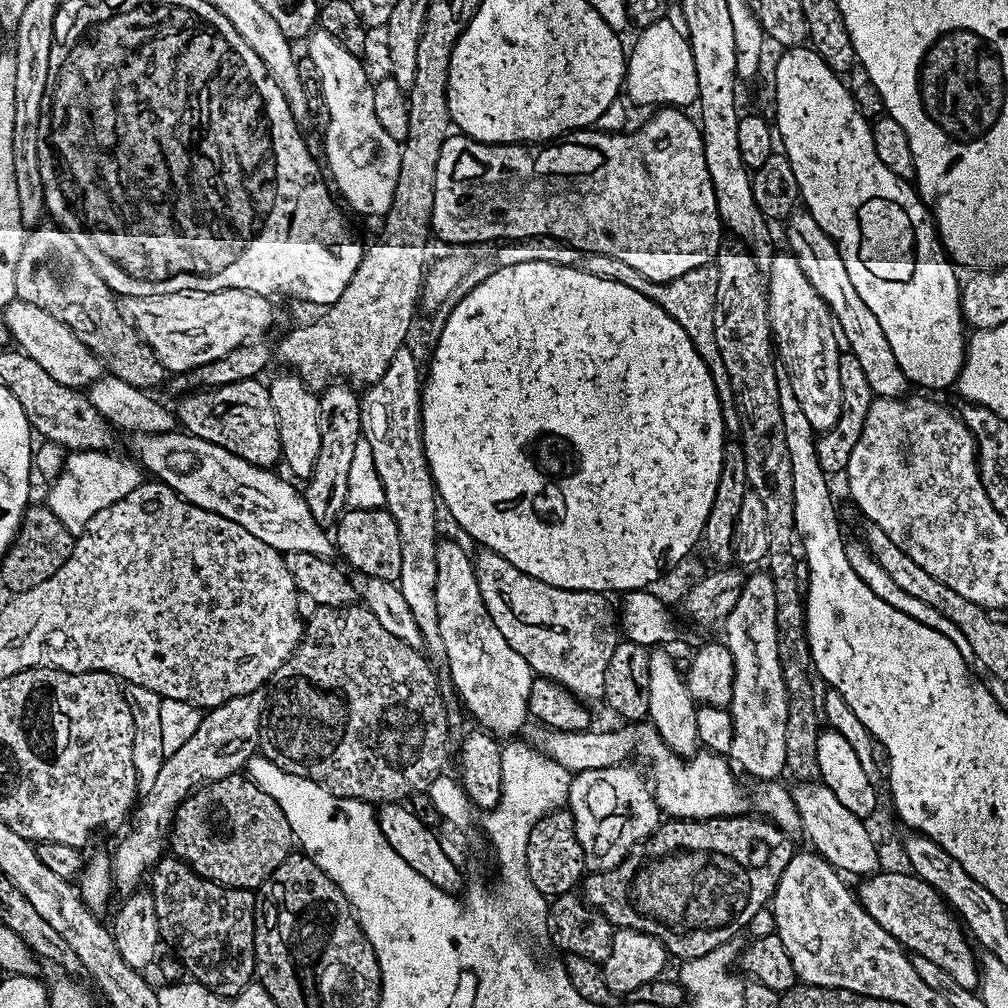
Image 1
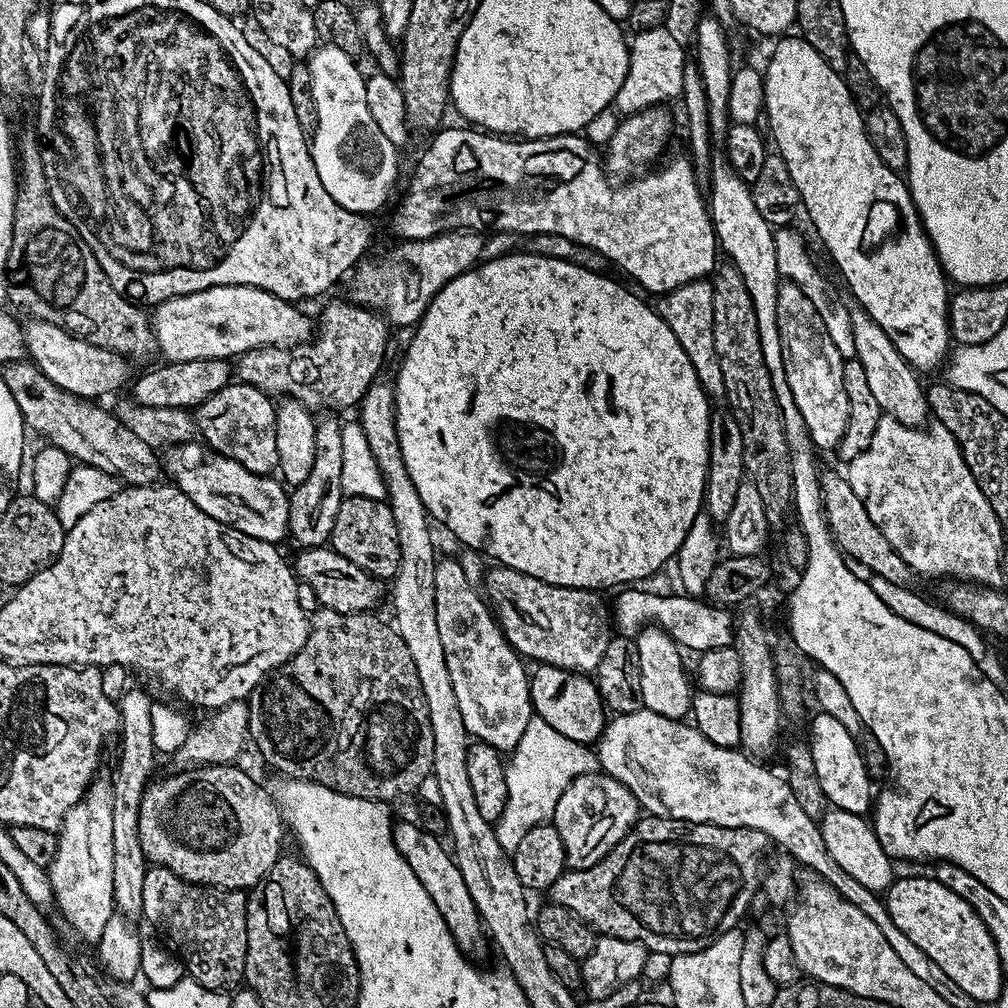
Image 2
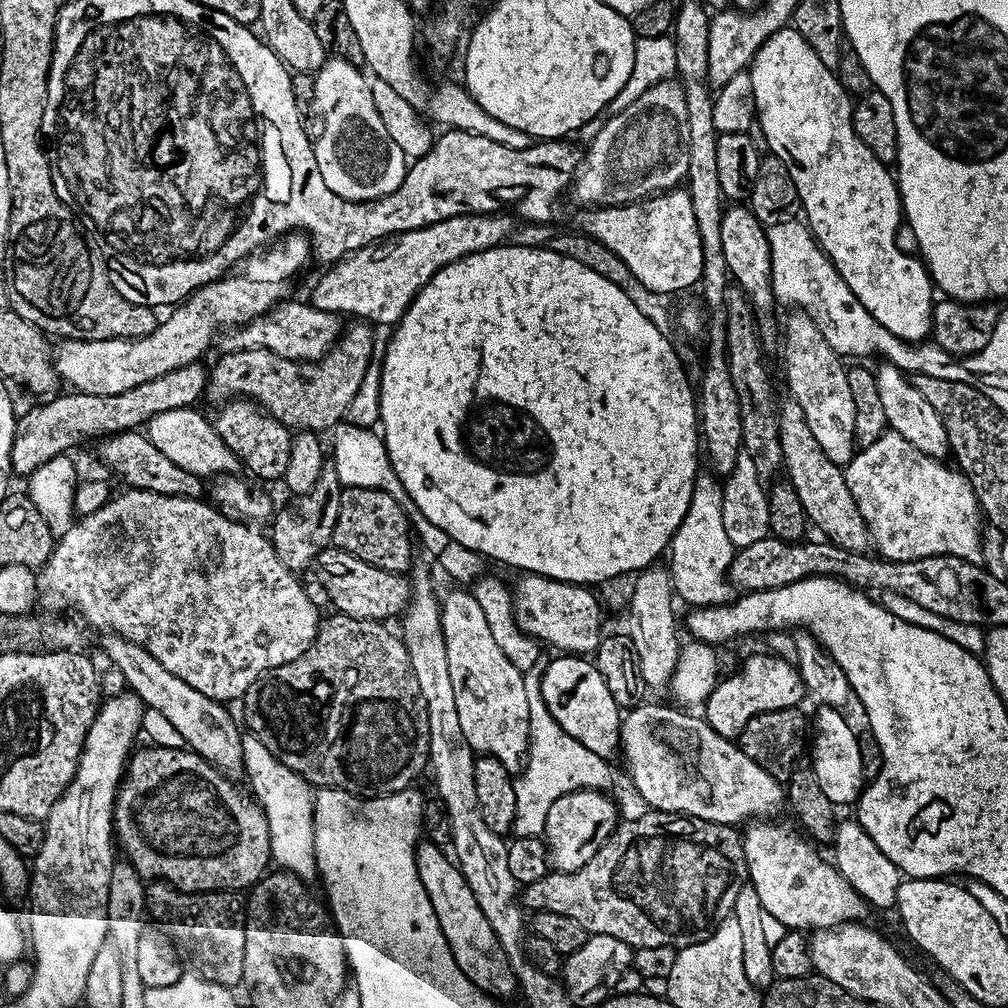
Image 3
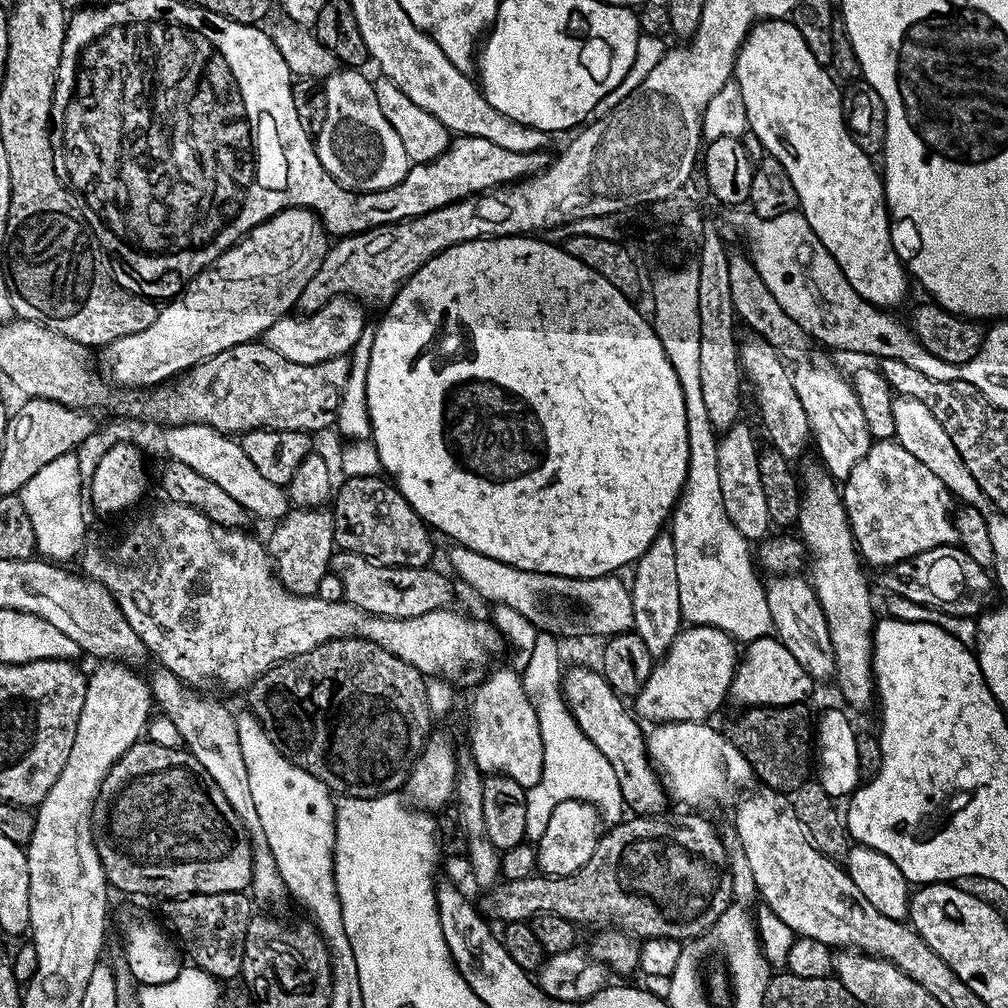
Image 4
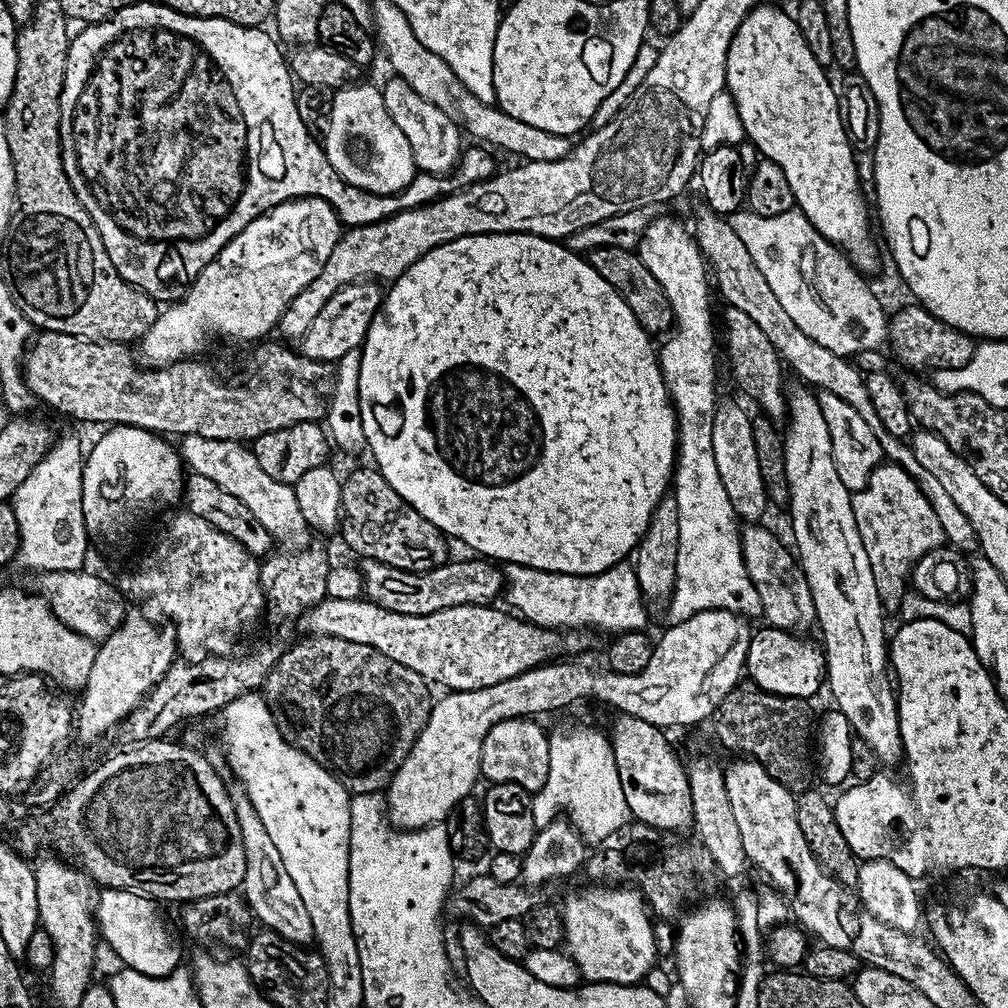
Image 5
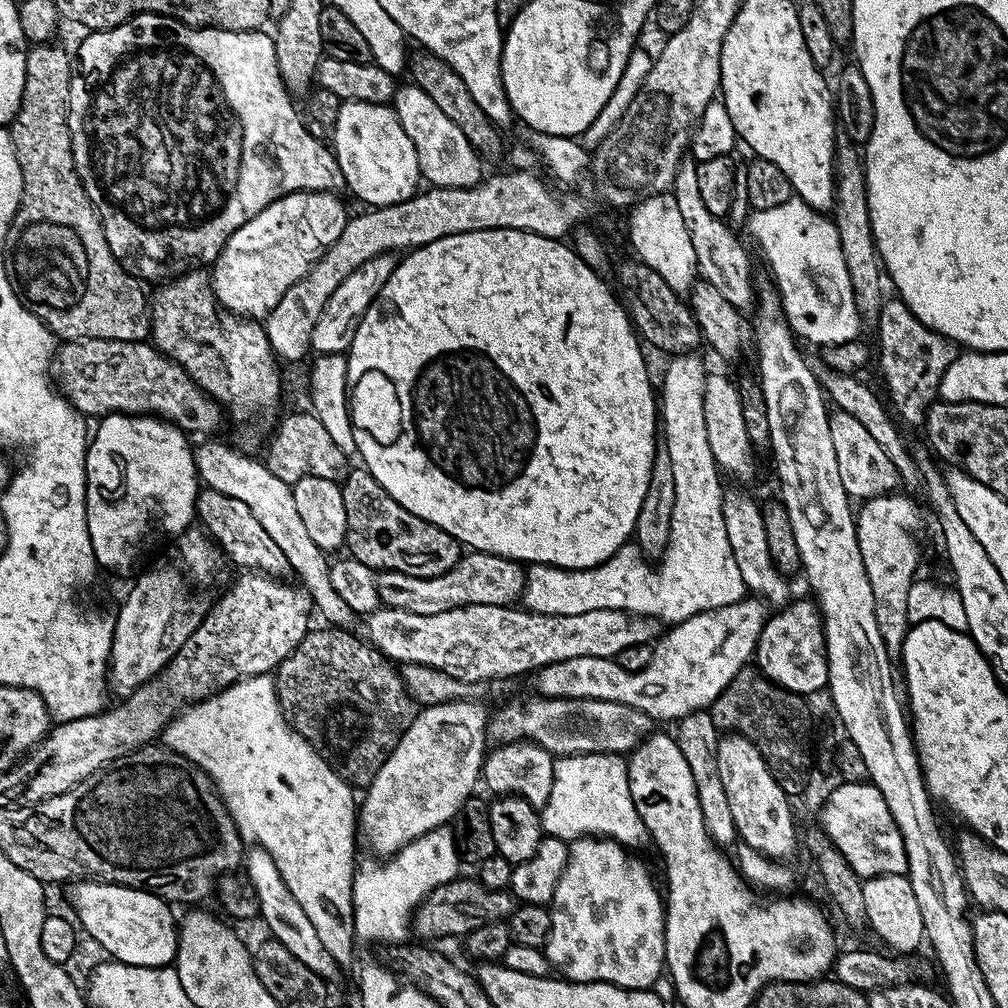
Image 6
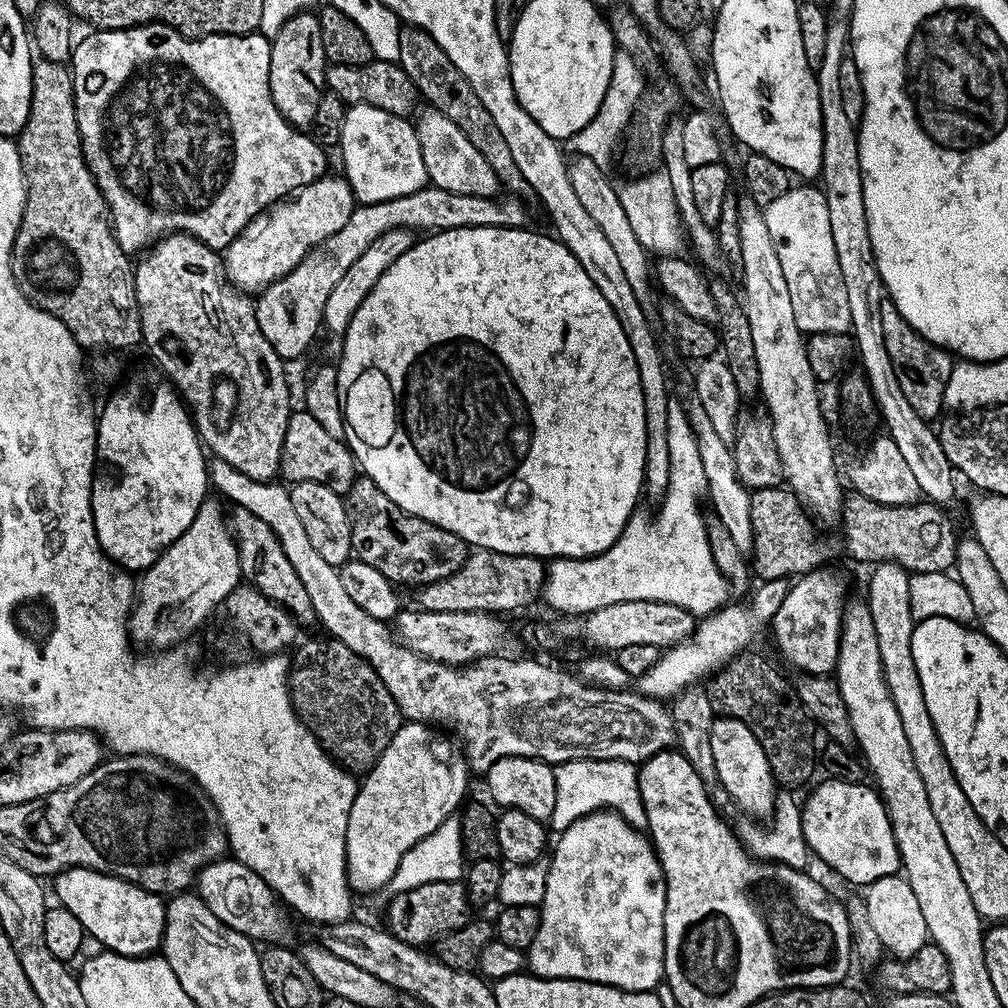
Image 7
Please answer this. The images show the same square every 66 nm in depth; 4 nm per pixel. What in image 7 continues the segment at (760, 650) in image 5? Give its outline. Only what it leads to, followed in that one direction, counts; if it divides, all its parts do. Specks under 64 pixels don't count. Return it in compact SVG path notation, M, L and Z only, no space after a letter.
M805 572L789 587L782 606L772 616L770 629L780 656L800 674L828 676L836 671L840 627L844 617L844 584L832 572Z

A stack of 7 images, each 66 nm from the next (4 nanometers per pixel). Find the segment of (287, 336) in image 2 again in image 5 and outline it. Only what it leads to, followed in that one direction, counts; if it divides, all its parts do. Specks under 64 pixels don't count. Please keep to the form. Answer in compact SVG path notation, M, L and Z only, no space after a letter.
M357 282L338 289L326 302L326 306L318 310L314 322L310 322L310 330L306 330L302 341L303 355L310 360L337 362L350 350L360 348L374 314L380 309L381 299L382 288L376 282Z

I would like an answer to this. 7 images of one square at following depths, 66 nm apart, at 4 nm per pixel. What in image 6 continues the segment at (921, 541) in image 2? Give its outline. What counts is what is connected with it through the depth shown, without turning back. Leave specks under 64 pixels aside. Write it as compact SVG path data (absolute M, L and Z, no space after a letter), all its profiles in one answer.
M889 494L875 496L859 505L856 517L858 550L862 550L862 562L870 578L870 590L874 590L874 614L878 614L878 631L882 633L882 642L890 654L900 654L904 650L904 639L910 627L906 614L906 597L910 595L910 586L917 579L916 567L920 564L920 544L916 541L916 531L920 528L920 508L908 496Z

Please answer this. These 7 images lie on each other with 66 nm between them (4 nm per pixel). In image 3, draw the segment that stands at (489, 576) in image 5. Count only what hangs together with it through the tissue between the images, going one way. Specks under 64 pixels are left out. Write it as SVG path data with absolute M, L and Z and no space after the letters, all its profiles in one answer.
M335 546L320 551L314 572L320 586L326 590L331 607L336 607L333 609L337 613L352 616L356 620L388 622L391 616L399 617L405 611L411 598L407 575L370 566L370 562L362 562L362 558L354 558L354 554L343 552Z

